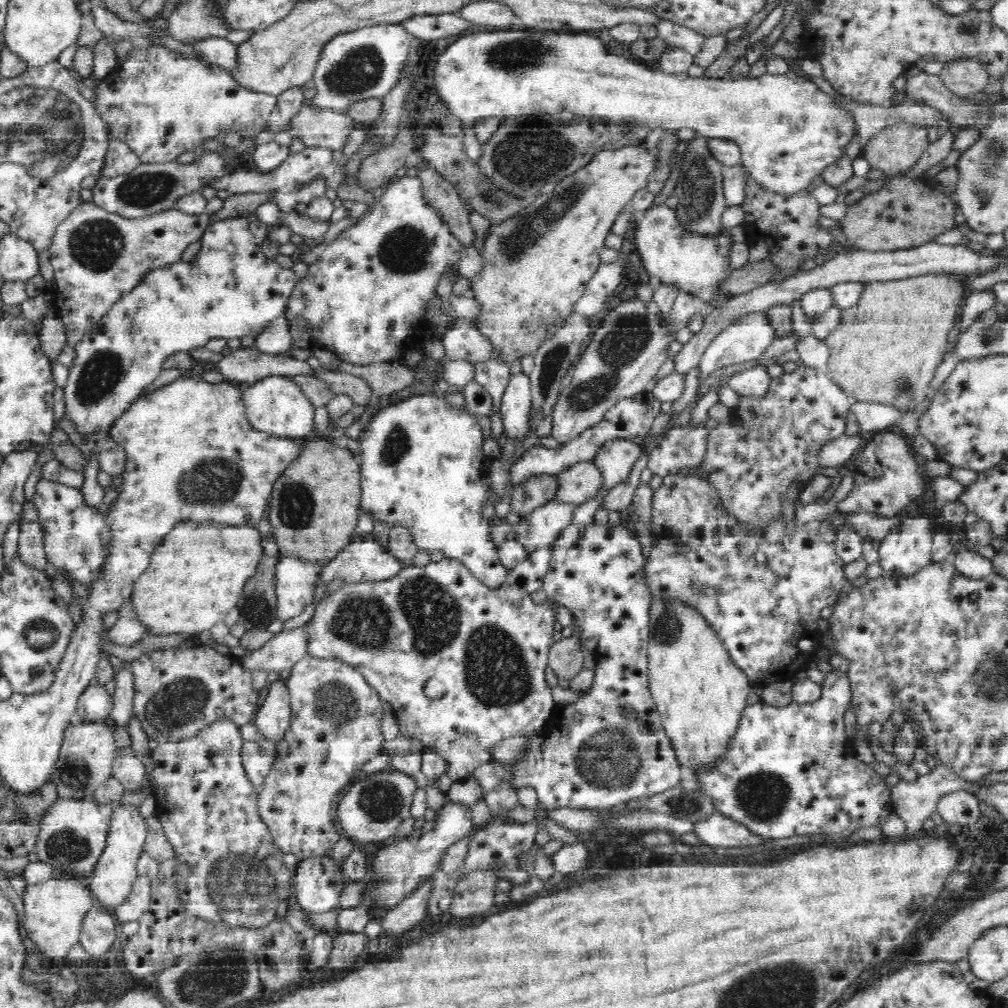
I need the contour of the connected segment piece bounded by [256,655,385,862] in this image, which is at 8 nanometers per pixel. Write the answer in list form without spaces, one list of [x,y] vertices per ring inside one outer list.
[[[307,655],[291,673],[286,680],[291,697],[291,724],[283,736],[288,744],[288,755],[274,757],[268,778],[256,794],[258,816],[268,827],[276,848],[282,854],[294,854],[300,862],[328,854],[341,838],[332,820],[334,804],[338,796],[361,777],[358,769],[382,749],[381,720],[385,712],[378,692],[344,662]]]

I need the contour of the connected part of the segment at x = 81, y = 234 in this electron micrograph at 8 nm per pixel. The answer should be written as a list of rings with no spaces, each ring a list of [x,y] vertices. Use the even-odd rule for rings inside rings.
[[[82,202],[80,205],[77,205],[76,209],[72,210],[72,213],[57,226],[56,236],[54,236],[54,246],[50,248],[49,259],[55,272],[55,310],[60,312],[62,323],[65,324],[67,344],[72,346],[72,348],[75,348],[75,346],[80,342],[80,339],[87,334],[90,326],[94,323],[98,323],[102,318],[104,318],[104,316],[110,312],[112,306],[116,306],[116,304],[122,300],[123,296],[126,296],[128,293],[134,291],[144,278],[146,278],[153,270],[163,269],[167,266],[172,266],[176,263],[182,262],[183,254],[186,250],[188,250],[188,246],[194,242],[201,241],[203,235],[207,232],[210,226],[208,221],[208,215],[189,216],[188,214],[184,214],[184,212],[179,212],[175,208],[157,214],[150,214],[149,216],[143,218],[126,219],[116,214],[108,213],[106,210],[100,209],[92,202]]]

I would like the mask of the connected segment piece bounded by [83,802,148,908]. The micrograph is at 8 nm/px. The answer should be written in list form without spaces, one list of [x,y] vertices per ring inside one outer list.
[[[115,804],[112,806],[110,826],[108,828],[107,843],[103,855],[96,863],[91,877],[83,880],[84,884],[100,900],[103,908],[122,904],[137,877],[136,862],[140,858],[142,846],[147,841],[148,825],[138,807],[132,804]]]

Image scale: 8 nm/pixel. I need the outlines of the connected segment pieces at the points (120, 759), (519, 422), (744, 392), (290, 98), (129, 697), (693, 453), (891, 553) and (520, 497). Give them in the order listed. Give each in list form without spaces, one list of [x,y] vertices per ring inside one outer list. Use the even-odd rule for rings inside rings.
[[[131,746],[118,747],[113,761],[113,777],[125,784],[127,790],[140,789],[147,778],[148,767]]]
[[[522,372],[511,375],[499,408],[505,426],[504,434],[507,433],[508,440],[517,441],[526,434],[530,408],[532,401],[529,376]]]
[[[752,367],[732,375],[727,380],[728,388],[745,397],[762,397],[768,392],[770,383],[774,380],[766,369]]]
[[[310,80],[306,86],[302,85],[281,94],[278,97],[279,105],[266,124],[267,129],[271,129],[274,133],[284,131],[290,118],[296,116],[302,107],[311,106],[312,103],[306,98],[306,94],[312,92],[312,88],[314,90],[314,85],[313,81]]]
[[[121,661],[121,666],[115,672],[115,683],[111,717],[116,725],[127,726],[133,716],[133,701],[136,696],[136,676],[132,662]]]
[[[672,423],[671,429],[661,438],[649,456],[648,468],[653,474],[666,478],[670,475],[695,474],[707,452],[707,428],[692,429],[689,424],[679,427]]]
[[[910,515],[877,544],[884,576],[911,577],[933,563],[934,528],[929,521],[922,515]]]
[[[541,476],[528,481],[523,489],[518,489],[511,496],[511,508],[516,517],[525,516],[547,502],[556,501],[559,493],[558,477]]]

